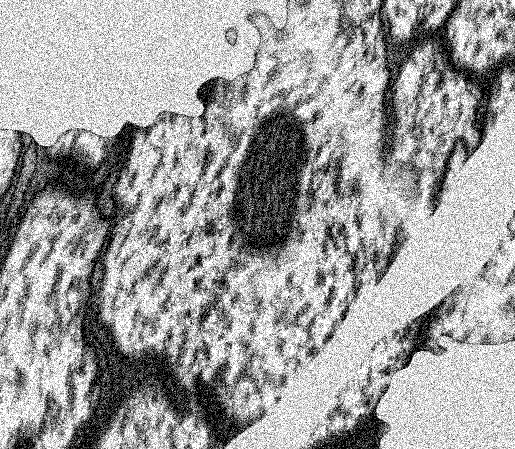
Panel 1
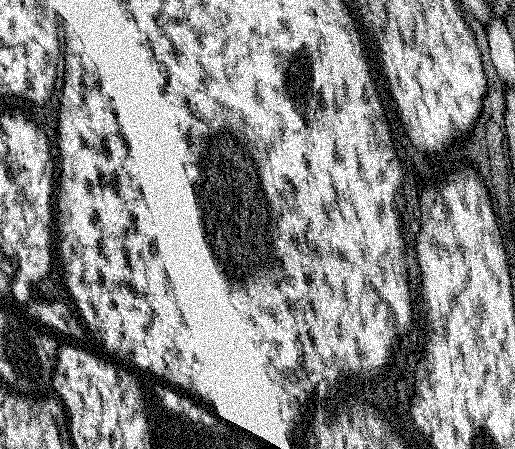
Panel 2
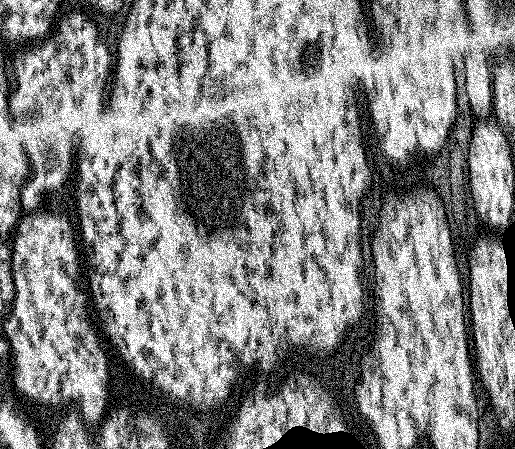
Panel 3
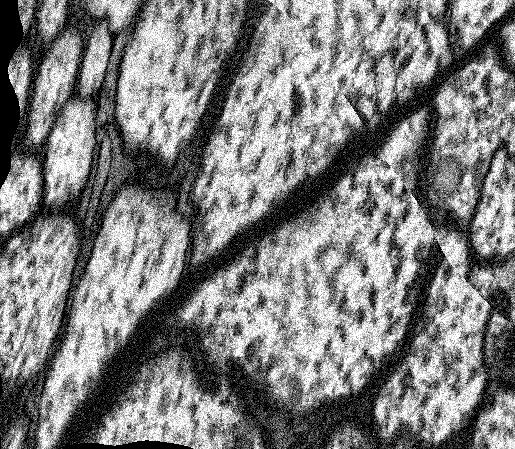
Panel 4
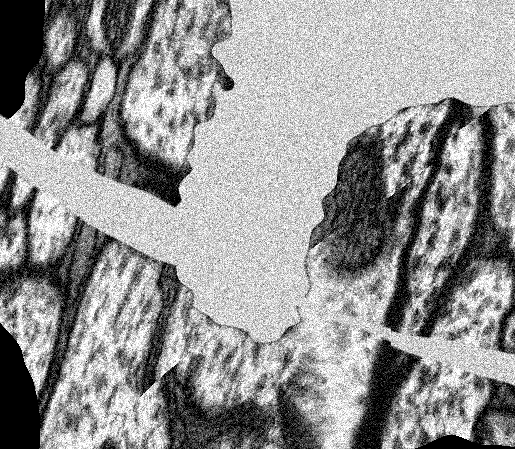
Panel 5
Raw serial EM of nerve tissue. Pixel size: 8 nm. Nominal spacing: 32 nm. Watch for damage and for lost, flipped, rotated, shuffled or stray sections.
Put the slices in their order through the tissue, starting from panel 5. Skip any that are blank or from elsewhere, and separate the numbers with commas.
5, 2, 3, 1, 4

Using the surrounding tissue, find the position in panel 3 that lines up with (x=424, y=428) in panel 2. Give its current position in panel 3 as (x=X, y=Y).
(x=365, y=417)

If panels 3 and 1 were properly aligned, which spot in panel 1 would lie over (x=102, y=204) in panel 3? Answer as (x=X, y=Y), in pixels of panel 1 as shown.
(x=371, y=240)

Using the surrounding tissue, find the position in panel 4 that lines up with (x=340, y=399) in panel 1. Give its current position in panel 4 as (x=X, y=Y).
(x=344, y=364)

